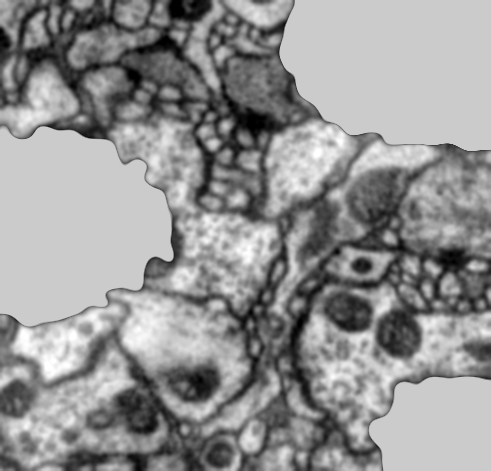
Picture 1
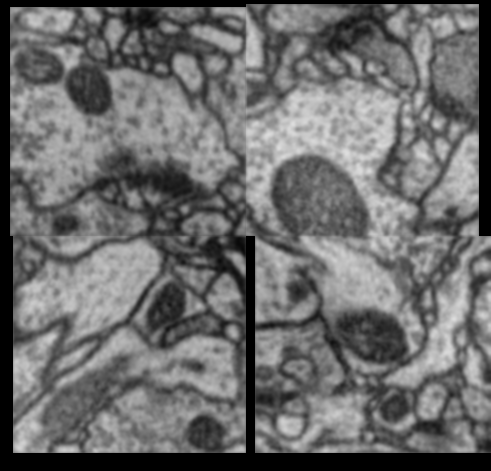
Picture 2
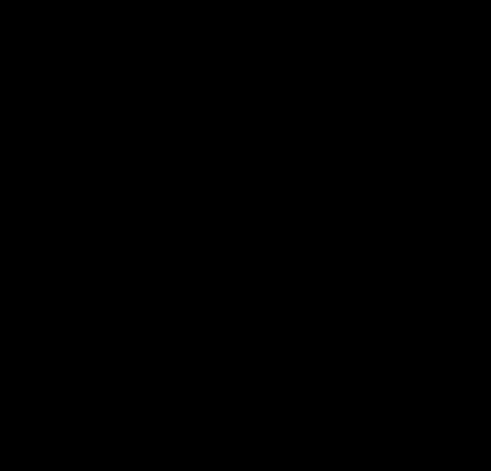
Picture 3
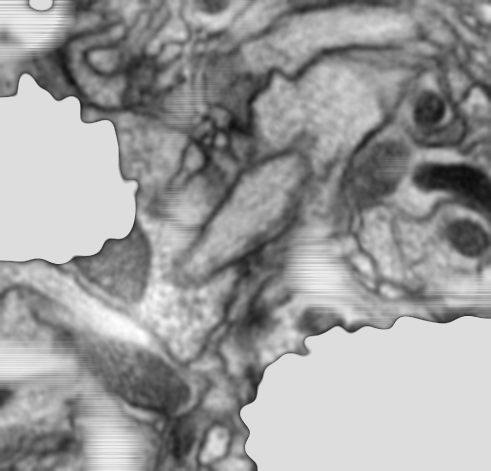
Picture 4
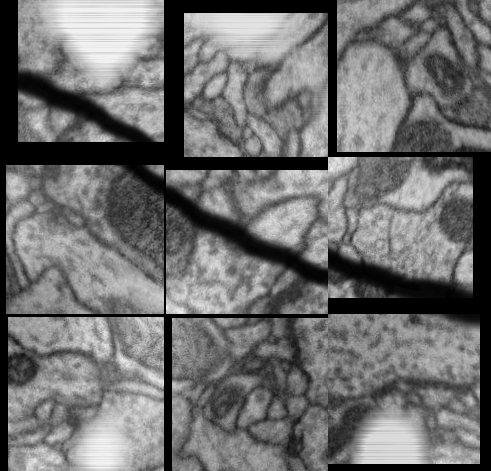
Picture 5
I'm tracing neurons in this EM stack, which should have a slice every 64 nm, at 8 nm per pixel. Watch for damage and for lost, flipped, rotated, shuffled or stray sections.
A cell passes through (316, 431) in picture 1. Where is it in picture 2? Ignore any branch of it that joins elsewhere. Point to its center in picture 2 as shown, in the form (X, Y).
(479, 407)

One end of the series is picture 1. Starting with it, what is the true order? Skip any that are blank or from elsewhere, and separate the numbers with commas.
1, 2, 4, 5

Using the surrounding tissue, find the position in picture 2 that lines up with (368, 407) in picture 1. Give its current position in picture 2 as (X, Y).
(58, 161)

